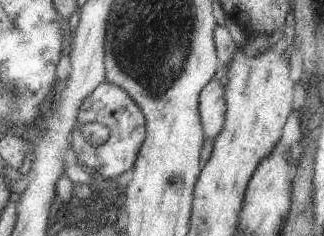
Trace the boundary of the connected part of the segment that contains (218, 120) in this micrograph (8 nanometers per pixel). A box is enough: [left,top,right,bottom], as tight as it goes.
[198,79,226,139]

